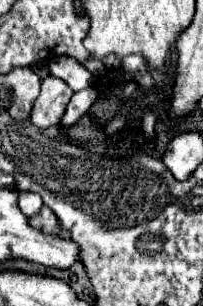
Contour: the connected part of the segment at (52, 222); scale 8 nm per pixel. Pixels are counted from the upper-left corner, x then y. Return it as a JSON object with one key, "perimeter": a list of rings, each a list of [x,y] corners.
{"perimeter":[[[45,205],[41,207],[41,211],[37,215],[33,215],[29,219],[29,223],[35,227],[35,229],[41,229],[43,233],[49,233],[49,235],[57,235],[57,237],[67,237],[69,233],[61,229],[55,213],[51,213],[51,209],[47,209]]]}

